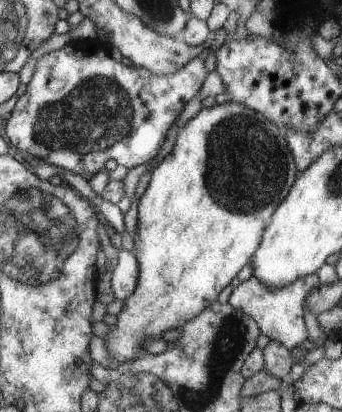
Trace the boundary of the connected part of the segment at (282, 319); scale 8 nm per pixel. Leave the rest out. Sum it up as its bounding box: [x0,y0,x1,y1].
[227,274,318,349]

